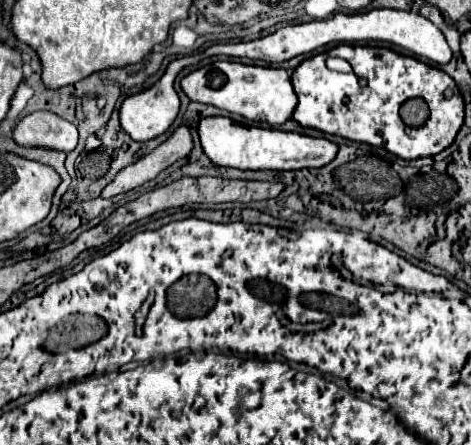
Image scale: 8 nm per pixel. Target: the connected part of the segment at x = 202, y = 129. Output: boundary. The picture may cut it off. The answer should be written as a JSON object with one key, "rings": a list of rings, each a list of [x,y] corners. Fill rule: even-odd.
{"rings":[[[211,116],[199,122],[199,138],[205,154],[215,166],[239,170],[303,170],[331,164],[339,152],[337,144],[325,138],[309,138],[297,132],[241,126],[225,116]]]}

